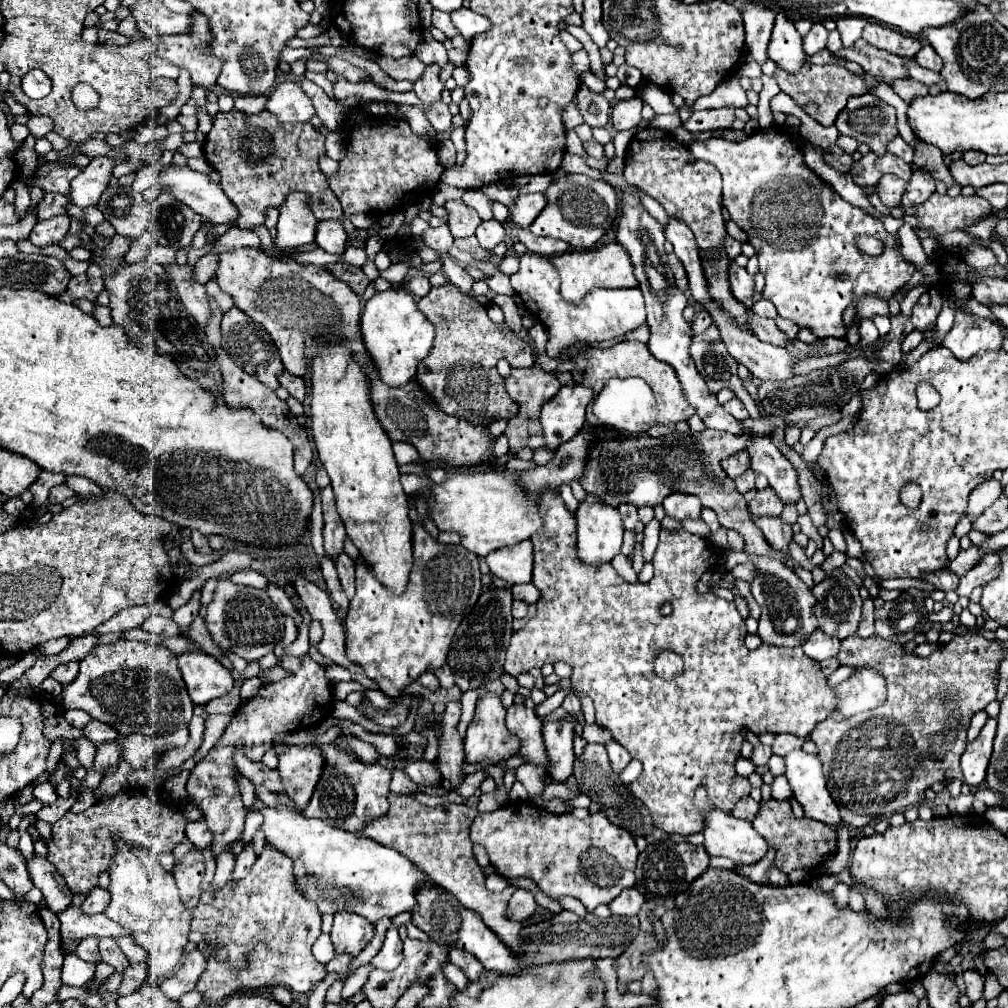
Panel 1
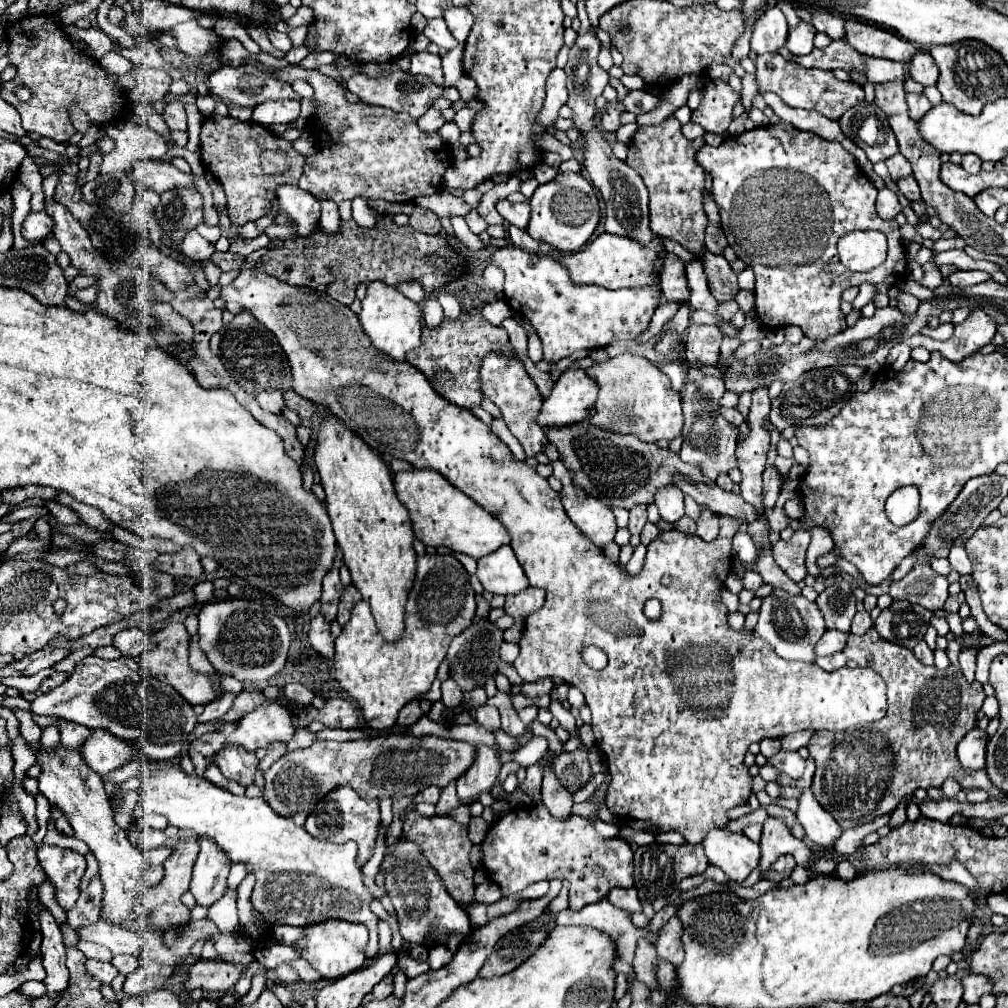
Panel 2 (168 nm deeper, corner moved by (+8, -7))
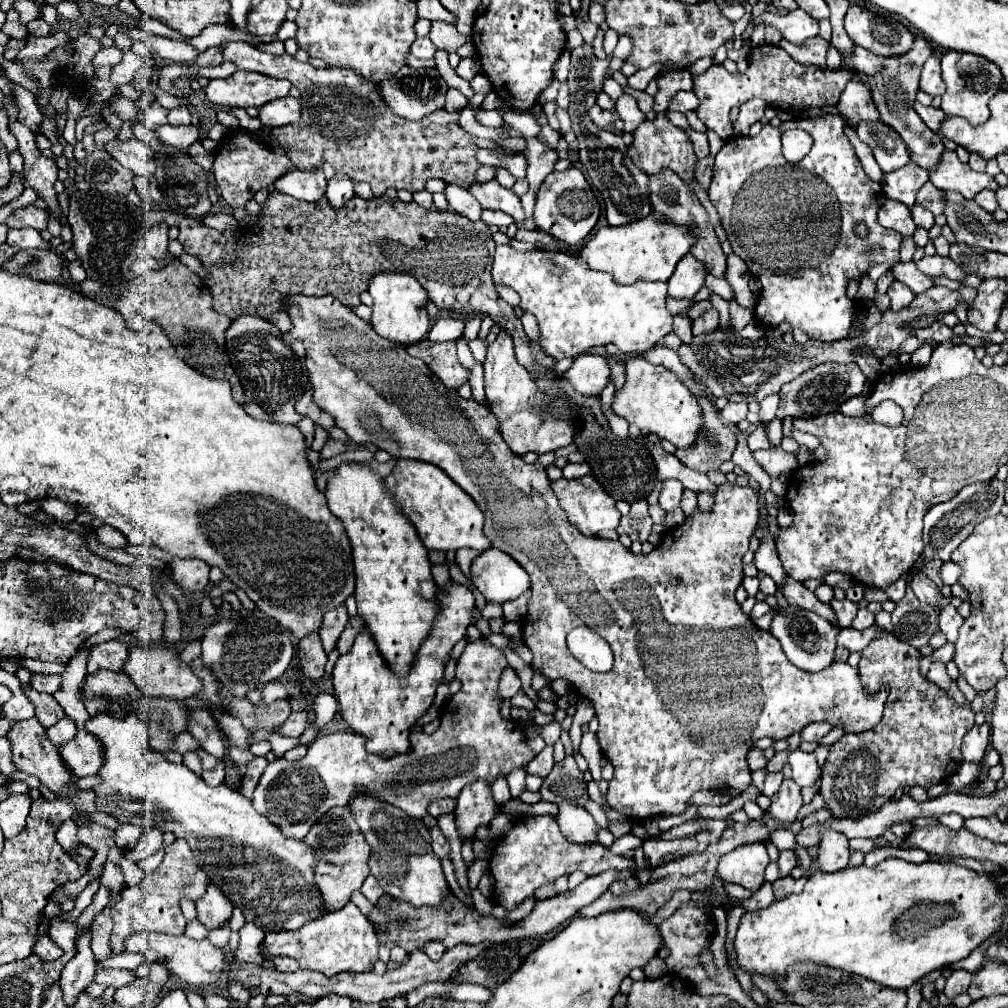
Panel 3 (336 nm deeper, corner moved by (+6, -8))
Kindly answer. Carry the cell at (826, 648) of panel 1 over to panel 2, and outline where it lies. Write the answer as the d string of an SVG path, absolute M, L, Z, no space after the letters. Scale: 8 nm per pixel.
M826 631L826 635L818 641L816 657L834 655L834 653L842 651L846 647L846 641L848 641L848 633L842 633L842 631Z

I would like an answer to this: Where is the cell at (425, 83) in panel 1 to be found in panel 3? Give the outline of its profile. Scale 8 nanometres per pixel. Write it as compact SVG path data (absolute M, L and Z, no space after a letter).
M416 38L410 48L410 54L414 54L416 58L422 58L422 60L434 58L434 52L436 52L436 46L432 44L430 38Z

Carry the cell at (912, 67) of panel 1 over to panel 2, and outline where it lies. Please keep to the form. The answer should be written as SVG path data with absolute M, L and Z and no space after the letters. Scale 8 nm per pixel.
M862 55L862 57L864 57L864 67L866 67L864 73L870 83L884 83L884 81L892 81L892 79L904 75L902 63L878 59L878 57L870 57L870 55Z

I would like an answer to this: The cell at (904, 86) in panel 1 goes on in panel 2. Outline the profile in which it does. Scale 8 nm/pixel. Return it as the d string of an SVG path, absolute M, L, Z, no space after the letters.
M906 93L906 101L908 101L908 109L910 109L910 117L912 119L922 119L930 109L930 101L924 97L924 95L918 95L918 93Z

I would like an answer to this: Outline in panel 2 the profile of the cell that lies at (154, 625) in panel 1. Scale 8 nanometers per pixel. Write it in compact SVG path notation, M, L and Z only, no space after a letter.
M124 629L114 635L112 647L116 647L124 657L138 657L142 651L152 647L150 637L142 629Z

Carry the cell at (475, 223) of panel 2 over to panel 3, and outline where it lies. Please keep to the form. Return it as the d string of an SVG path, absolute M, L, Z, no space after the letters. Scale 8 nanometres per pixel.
M446 184L446 192L444 192L444 194L446 194L446 198L448 198L450 208L452 208L456 214L466 216L466 218L470 218L472 222L478 222L478 220L480 220L482 208L480 208L480 204L476 204L474 196L472 196L468 190L458 188L458 186L454 186L454 184Z

